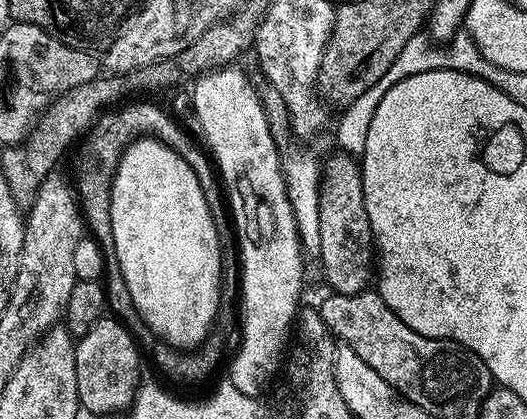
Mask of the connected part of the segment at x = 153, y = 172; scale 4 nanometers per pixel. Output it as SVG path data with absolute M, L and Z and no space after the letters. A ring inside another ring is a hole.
M144 136L125 148L113 175L111 228L115 236L116 269L125 281L125 294L133 301L145 326L162 343L178 348L200 346L217 321L223 293L223 249L207 200L195 172L167 144Z

